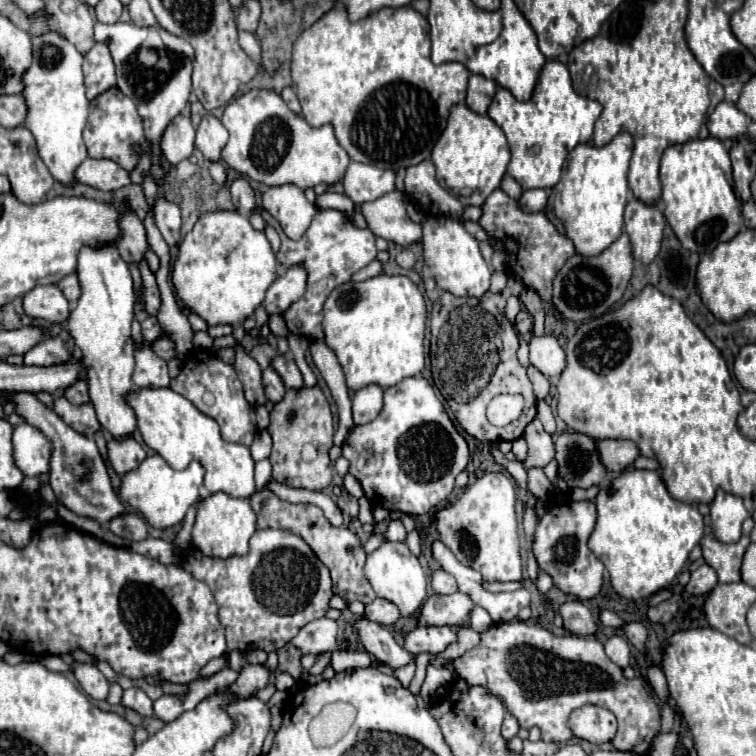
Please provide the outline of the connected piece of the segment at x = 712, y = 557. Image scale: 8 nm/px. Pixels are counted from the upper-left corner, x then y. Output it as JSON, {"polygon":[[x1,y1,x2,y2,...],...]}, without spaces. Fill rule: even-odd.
{"polygon":[[712,534,702,538,702,556,716,570,718,582,740,582,742,556,750,544,748,536,742,536,738,542,724,544,718,542]]}

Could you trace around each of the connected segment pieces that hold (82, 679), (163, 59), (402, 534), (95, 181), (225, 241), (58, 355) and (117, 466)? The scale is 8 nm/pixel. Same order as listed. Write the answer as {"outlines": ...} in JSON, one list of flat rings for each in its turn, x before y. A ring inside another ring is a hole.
{"outlines":[[[74,662,74,676,80,682,82,690,90,698,94,698,94,700,106,700,110,684,108,684,108,680,102,676,102,672,96,666]],[[100,24,94,26,94,42,106,42,112,54,112,60,116,64,116,78,118,78,118,90,124,92,128,98,134,100,138,106,138,114,144,122,146,138,152,146,154,154,154,166,152,176,162,178,164,170,158,166,160,156,160,136,164,128,172,122,174,116,182,112,182,108,188,104,190,92,192,92,192,68,194,68,194,48,188,44,188,40,180,36,172,36,172,32,152,26,152,28,138,28,134,24],[152,48,158,54,158,62,154,66,146,66,144,62,132,62,132,56,142,50]],[[390,522,388,530,386,530,386,538,392,542,406,542,406,530,404,530,402,522]],[[86,158,76,168,76,180,80,184,92,186,102,192,112,192,112,190,118,190,118,188,130,184,130,176,116,162,94,160,94,158]],[[226,210,206,212,194,224,192,232,186,234,186,238,180,242,180,252,172,266,172,284,182,304,200,318,204,318,208,326,216,326,216,324,234,326,234,324,242,324,262,304,268,286,276,278,276,266,278,266,276,256,270,250,268,238,264,236,264,232,254,230,246,216]],[[48,338,46,342,36,344,32,350,24,354,24,364,26,366,54,366,62,364,70,358,70,352,62,346,62,340]],[[128,438,122,442,108,440,108,458,110,458,116,474,124,476,124,474,136,470,140,466,140,462,144,462,146,452,134,438]]]}

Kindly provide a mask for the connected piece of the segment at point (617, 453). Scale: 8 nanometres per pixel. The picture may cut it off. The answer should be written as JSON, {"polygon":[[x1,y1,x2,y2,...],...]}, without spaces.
{"polygon":[[598,440,596,448,600,452,602,464,610,472,622,472,638,456,638,448,630,440]]}

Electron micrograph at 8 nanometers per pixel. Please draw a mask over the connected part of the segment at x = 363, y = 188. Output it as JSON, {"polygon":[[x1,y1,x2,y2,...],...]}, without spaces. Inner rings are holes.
{"polygon":[[350,162,342,178,346,196,352,198,356,206,376,200,394,190,394,172,382,170,372,164]]}

